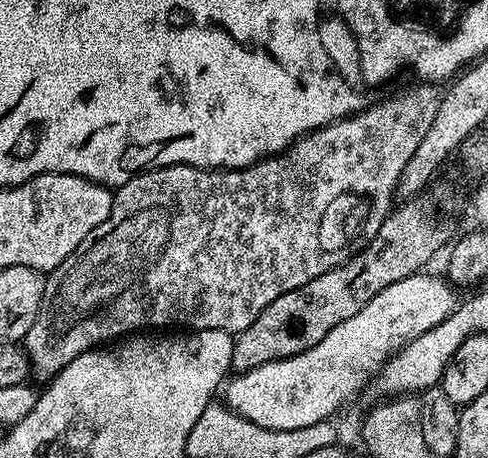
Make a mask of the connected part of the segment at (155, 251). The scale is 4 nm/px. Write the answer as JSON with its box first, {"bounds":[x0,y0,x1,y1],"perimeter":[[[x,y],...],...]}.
{"bounds":[24,81,442,381],"perimeter":[[[418,81],[415,87],[398,91],[395,95],[380,100],[375,107],[374,104],[367,106],[364,111],[347,115],[345,119],[337,119],[318,131],[311,131],[301,139],[295,139],[285,151],[259,159],[251,167],[207,169],[177,163],[171,167],[151,167],[148,171],[133,175],[123,187],[113,192],[114,200],[108,217],[104,217],[104,221],[100,221],[100,225],[96,225],[96,229],[92,229],[92,233],[88,233],[84,241],[80,241],[78,248],[64,257],[64,261],[60,261],[60,265],[56,265],[56,269],[45,276],[46,288],[43,300],[40,301],[39,313],[24,340],[24,350],[30,359],[33,378],[49,381],[60,373],[60,369],[64,369],[64,365],[68,365],[68,361],[76,361],[80,353],[92,351],[143,329],[220,329],[231,333],[243,331],[248,329],[248,325],[252,325],[252,321],[256,321],[256,317],[260,317],[264,309],[268,309],[268,305],[272,305],[272,301],[276,301],[276,297],[292,289],[300,289],[300,285],[308,285],[308,281],[312,281],[320,273],[326,273],[345,263],[351,255],[374,240],[395,206],[398,182],[402,179],[404,165],[408,165],[412,153],[416,153],[424,133],[428,133],[428,125],[432,125],[432,117],[436,117],[436,109],[440,109],[442,95],[434,87],[437,86],[433,82]]]}

